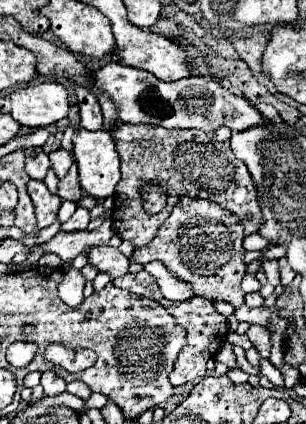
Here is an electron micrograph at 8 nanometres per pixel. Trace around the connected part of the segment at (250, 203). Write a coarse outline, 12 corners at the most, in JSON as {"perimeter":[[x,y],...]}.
{"perimeter":[[114,129],[122,175],[252,221],[256,185],[214,133]]}

